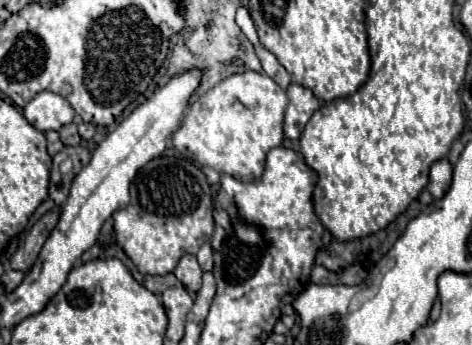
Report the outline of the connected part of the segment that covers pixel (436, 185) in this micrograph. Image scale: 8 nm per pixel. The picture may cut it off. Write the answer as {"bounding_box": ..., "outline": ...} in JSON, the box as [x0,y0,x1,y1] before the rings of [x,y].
{"bounding_box":[428,161,452,199],"outline":[[[436,161],[430,167],[430,181],[428,181],[428,191],[432,193],[434,199],[440,199],[452,183],[452,165],[448,161]]]}

